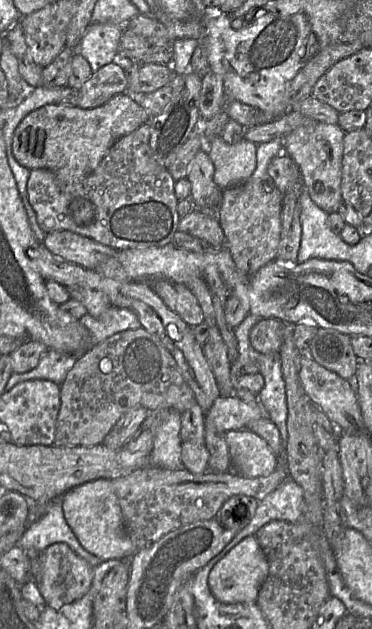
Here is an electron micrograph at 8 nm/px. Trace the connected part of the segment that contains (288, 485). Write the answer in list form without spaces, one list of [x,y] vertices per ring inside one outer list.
[[[292,479],[284,481],[277,489],[258,502],[256,513],[250,522],[239,531],[222,549],[220,557],[210,566],[220,561],[235,545],[247,536],[254,535],[265,524],[272,520],[283,520],[295,523],[305,513],[303,491]]]

